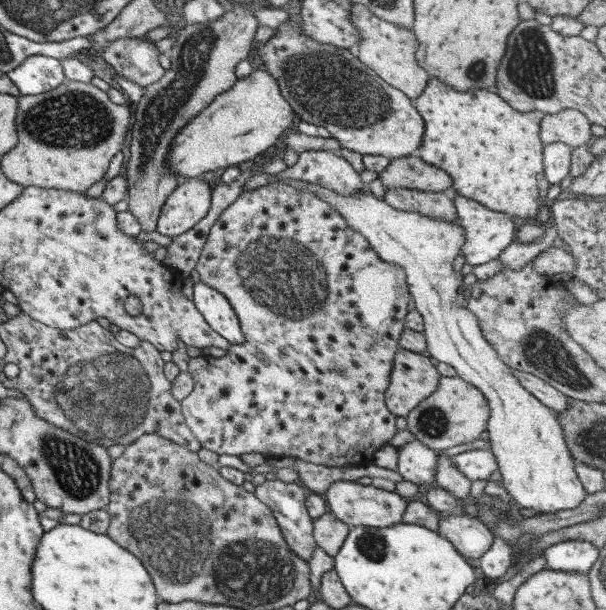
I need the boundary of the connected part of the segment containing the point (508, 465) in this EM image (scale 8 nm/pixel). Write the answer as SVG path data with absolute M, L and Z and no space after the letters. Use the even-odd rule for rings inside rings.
M306 182L305 191L310 191L320 200L330 204L332 208L336 208L342 218L346 220L346 224L366 238L370 248L382 261L395 264L403 269L409 297L412 297L412 303L414 303L414 310L423 319L422 335L425 340L425 354L433 362L437 361L449 366L456 373L456 378L476 387L487 402L486 406L490 413L486 420L488 443L490 443L488 449L492 451L492 455L496 459L497 471L502 476L502 487L506 493L518 503L520 509L532 509L532 511L541 514L556 513L556 511L574 509L578 506L587 493L576 478L575 462L566 449L562 427L556 421L556 415L548 407L532 398L532 395L529 395L528 391L525 391L524 387L520 387L520 383L512 378L511 369L504 366L492 347L483 339L476 315L465 307L456 305L456 293L462 276L452 270L452 261L460 252L460 246L464 244L462 227L457 222L448 223L448 221L440 221L440 219L430 219L416 211L392 209L384 199L375 198L368 189L356 193L356 195L350 195L350 197L342 197L322 185Z

